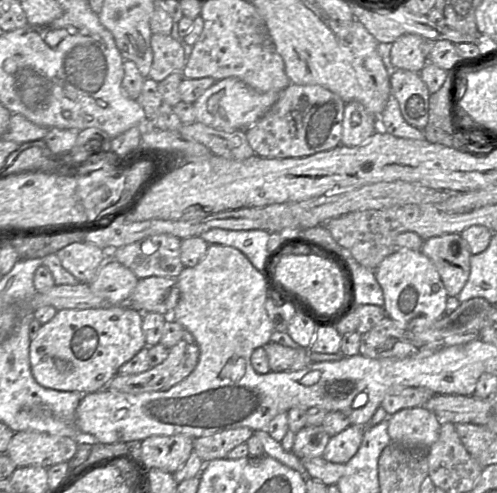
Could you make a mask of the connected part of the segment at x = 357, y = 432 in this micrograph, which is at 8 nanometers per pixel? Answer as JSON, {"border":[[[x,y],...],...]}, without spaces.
{"border":[[[349,425],[342,432],[331,436],[322,457],[333,463],[346,464],[358,451],[364,426]]]}

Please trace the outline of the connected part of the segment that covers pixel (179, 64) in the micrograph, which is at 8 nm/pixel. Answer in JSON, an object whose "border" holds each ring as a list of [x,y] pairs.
{"border":[[[152,34],[151,47],[153,61],[148,77],[160,82],[174,72],[182,72],[187,60],[182,46],[182,40],[176,40],[171,35]]]}

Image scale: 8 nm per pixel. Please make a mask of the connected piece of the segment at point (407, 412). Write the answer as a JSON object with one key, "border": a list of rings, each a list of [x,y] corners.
{"border":[[[404,408],[388,417],[388,434],[393,443],[409,449],[428,449],[439,436],[440,420],[425,408]]]}

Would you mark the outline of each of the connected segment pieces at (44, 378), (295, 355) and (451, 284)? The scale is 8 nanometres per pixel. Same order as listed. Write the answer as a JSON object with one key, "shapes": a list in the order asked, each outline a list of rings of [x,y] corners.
{"shapes":[[[[130,305],[61,309],[30,341],[31,372],[38,384],[59,391],[92,393],[104,389],[121,365],[146,347],[143,314]]],[[[272,341],[263,348],[270,370],[274,372],[296,371],[312,362],[305,348],[291,348]]],[[[459,233],[425,239],[420,250],[437,269],[448,296],[457,296],[470,273],[471,252]]]]}

